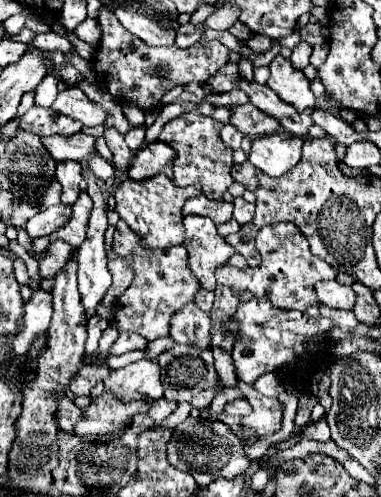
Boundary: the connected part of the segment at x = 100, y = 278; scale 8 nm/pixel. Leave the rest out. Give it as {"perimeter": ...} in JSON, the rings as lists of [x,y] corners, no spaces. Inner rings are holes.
{"perimeter":[[[96,185],[88,187],[88,195],[94,201],[94,209],[88,221],[88,233],[86,241],[78,247],[78,291],[82,297],[84,309],[96,307],[106,289],[112,283],[112,277],[108,273],[108,259],[104,249],[104,233],[108,227],[106,221],[106,205],[102,199],[102,193],[94,193],[92,189],[98,189]]]}

